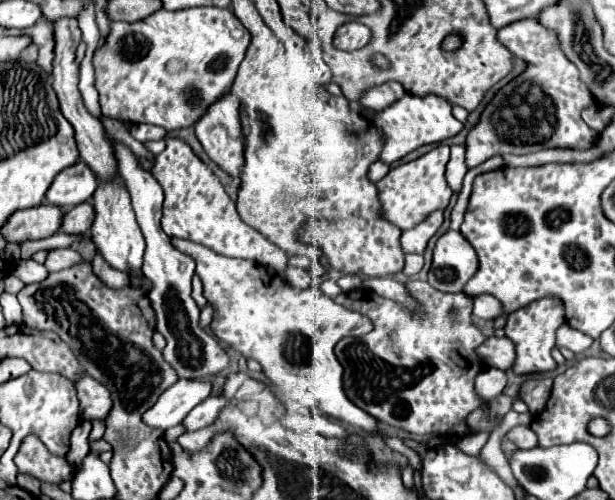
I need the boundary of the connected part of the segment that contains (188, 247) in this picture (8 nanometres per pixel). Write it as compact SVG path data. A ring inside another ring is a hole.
M173 238L171 242L197 262L195 272L203 282L203 294L215 308L211 328L230 358L231 370L245 372L266 386L269 378L277 388L271 391L280 398L283 406L279 426L293 434L321 434L321 426L329 420L341 424L349 434L353 434L348 429L351 426L367 434L383 436L379 422L345 396L341 384L343 368L333 354L333 348L341 338L363 336L373 330L367 316L337 306L317 284L307 290L295 290L275 270L253 260L229 258L191 240ZM317 340L327 344L317 344ZM248 358L255 358L263 372L251 371L247 366Z

